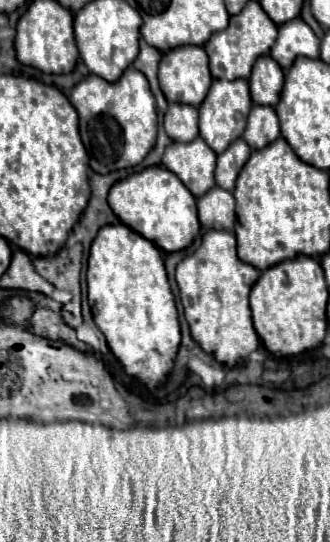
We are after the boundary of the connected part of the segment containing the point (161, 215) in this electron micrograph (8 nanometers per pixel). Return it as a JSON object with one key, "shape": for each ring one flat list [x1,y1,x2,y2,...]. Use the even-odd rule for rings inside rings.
{"shape":[[160,165,148,167,114,183,108,193,108,205,124,225,166,253,186,249,200,233,194,195,172,171,166,171,166,167]]}

